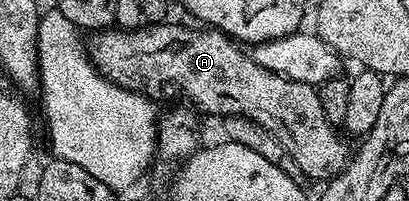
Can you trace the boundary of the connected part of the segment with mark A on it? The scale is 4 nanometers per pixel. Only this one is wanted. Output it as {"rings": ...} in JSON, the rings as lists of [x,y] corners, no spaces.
{"rings":[[[157,22],[152,25],[153,28],[148,32],[148,27],[142,26],[134,28],[132,30],[127,28],[119,28],[116,26],[110,26],[104,30],[97,30],[92,33],[93,36],[88,37],[87,51],[89,53],[90,60],[93,61],[93,65],[97,67],[97,72],[106,80],[110,80],[111,83],[119,85],[121,88],[126,88],[132,92],[137,92],[140,96],[148,96],[150,100],[154,102],[161,102],[164,96],[182,96],[185,101],[188,102],[198,113],[206,112],[209,116],[218,116],[218,118],[224,118],[227,116],[241,116],[243,119],[253,120],[259,126],[267,130],[269,134],[273,134],[278,142],[287,149],[293,156],[295,162],[298,163],[299,170],[305,178],[310,180],[321,180],[320,182],[328,181],[330,178],[342,172],[345,168],[347,161],[351,156],[351,148],[341,141],[342,133],[332,124],[327,118],[327,114],[323,114],[323,102],[319,102],[319,94],[317,88],[312,84],[304,84],[303,82],[293,81],[287,79],[287,77],[281,76],[279,73],[273,73],[269,69],[265,69],[263,66],[254,62],[252,55],[238,41],[233,37],[225,35],[223,32],[216,30],[201,30],[205,32],[192,32],[189,28],[184,28],[181,24],[169,24],[170,22]]]}

